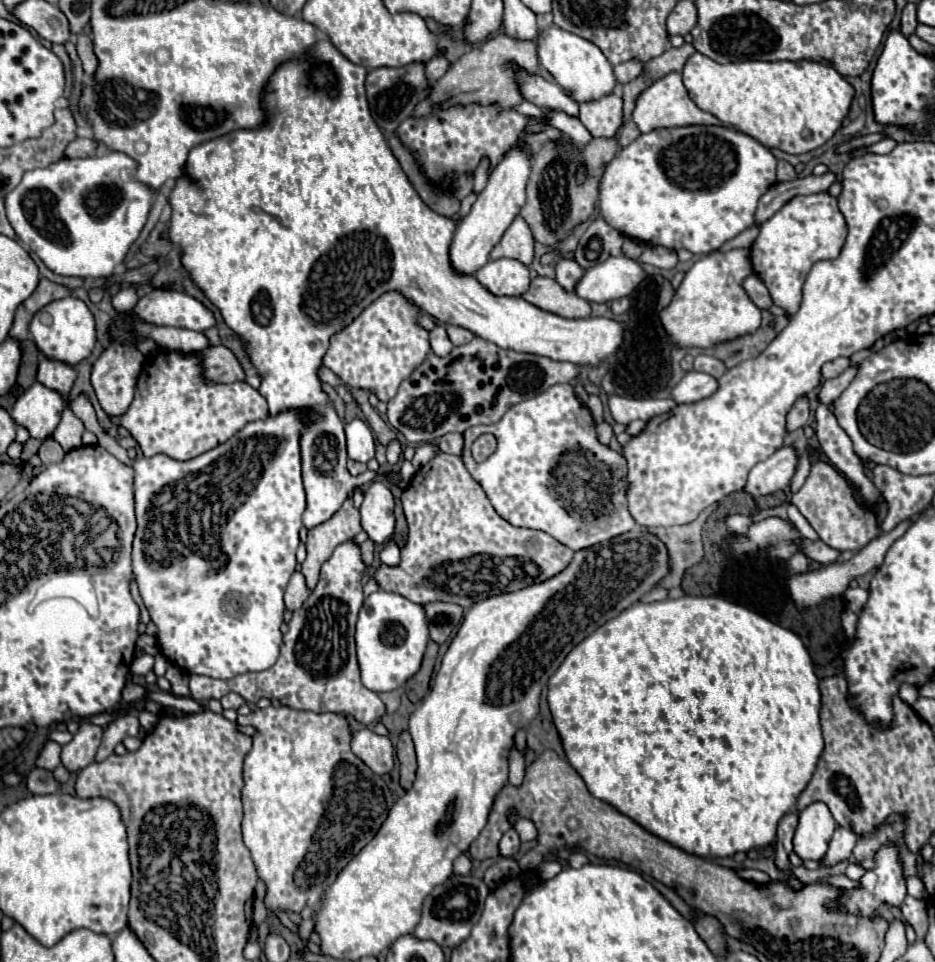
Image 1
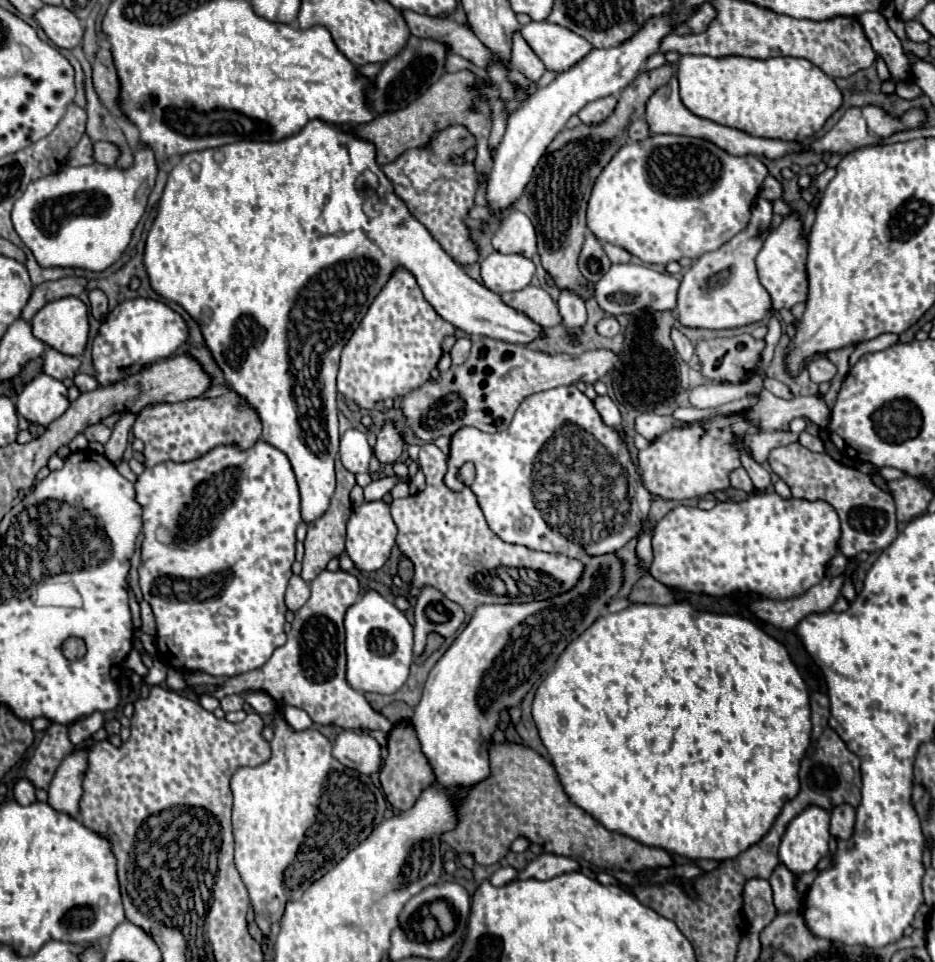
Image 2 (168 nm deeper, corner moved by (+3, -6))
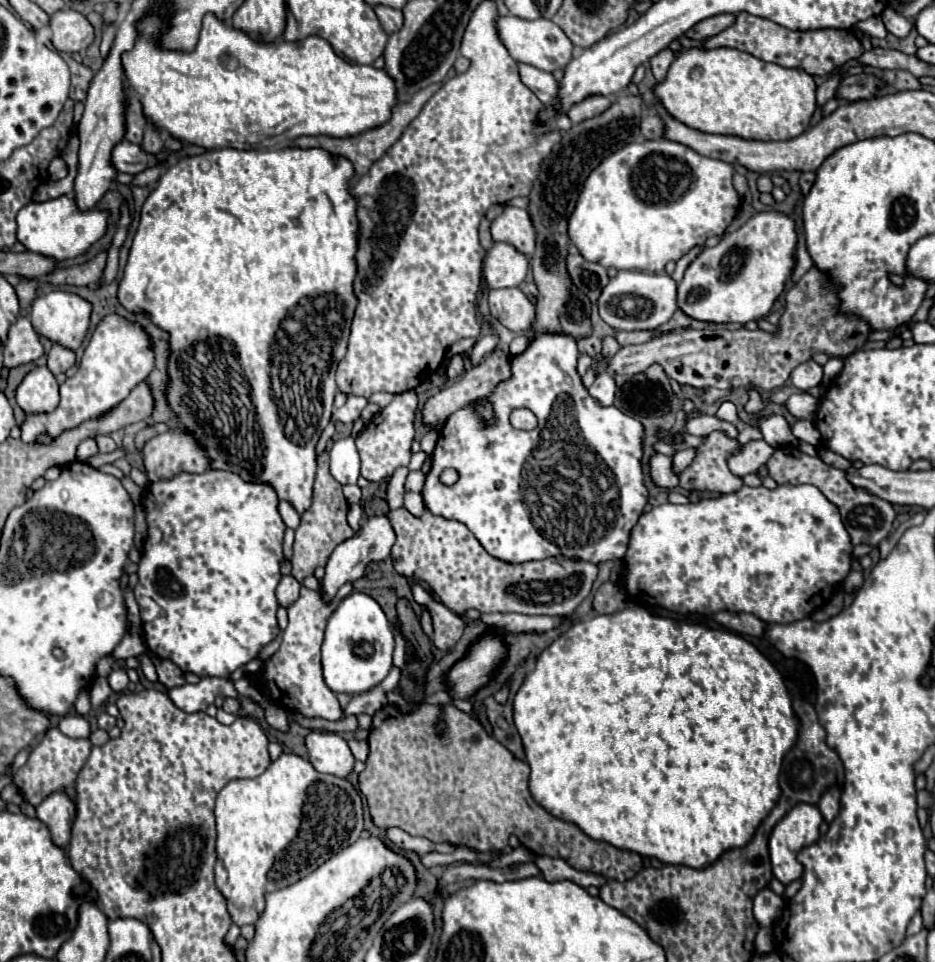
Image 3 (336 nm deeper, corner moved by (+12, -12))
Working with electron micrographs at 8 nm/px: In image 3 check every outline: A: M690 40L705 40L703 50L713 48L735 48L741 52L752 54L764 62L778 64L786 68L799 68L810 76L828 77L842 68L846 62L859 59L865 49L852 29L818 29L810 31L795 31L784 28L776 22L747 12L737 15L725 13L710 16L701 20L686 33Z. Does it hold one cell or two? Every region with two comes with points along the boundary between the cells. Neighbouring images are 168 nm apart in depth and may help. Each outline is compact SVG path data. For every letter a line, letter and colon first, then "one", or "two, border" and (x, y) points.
A: two, border (735, 15), (733, 22), (728, 27), (704, 39)

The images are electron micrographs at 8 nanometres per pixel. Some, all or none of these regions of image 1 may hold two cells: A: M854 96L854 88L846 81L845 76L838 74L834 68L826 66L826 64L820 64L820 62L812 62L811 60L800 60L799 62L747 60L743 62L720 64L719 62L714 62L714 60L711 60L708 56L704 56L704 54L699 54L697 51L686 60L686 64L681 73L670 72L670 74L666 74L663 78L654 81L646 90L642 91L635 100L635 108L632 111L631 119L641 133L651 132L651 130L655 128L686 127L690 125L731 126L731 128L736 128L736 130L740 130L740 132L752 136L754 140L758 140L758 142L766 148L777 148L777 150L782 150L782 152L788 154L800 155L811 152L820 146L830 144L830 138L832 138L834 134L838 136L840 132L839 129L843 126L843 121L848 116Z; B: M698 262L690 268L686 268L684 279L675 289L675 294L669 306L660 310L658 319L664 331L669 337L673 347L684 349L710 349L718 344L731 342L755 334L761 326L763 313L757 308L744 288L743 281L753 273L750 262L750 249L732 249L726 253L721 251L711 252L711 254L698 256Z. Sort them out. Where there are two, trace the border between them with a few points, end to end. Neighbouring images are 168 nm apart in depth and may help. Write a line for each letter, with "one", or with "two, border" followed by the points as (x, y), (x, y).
A: two, border (681, 73), (681, 80), (689, 97), (699, 107), (709, 111), (721, 124)
B: one

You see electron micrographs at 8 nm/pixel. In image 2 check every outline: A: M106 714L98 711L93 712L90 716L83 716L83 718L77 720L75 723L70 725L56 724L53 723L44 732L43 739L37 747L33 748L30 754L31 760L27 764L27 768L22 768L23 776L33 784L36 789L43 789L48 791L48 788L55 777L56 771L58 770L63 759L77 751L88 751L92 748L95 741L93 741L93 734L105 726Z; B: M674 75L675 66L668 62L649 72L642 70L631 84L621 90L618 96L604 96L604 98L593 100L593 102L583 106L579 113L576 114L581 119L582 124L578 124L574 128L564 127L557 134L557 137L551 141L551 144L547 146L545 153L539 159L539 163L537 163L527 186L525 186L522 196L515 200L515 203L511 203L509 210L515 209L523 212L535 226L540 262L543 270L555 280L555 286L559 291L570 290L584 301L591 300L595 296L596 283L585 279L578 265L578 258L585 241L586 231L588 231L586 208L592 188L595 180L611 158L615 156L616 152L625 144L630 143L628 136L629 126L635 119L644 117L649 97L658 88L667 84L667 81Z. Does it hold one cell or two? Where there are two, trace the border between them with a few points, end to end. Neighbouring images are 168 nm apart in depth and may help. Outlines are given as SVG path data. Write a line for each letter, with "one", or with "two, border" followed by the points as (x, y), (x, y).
A: two, border (68, 725), (67, 734), (74, 743), (78, 743), (89, 736), (91, 737)
B: two, border (617, 96), (614, 110), (605, 119), (594, 124), (582, 123)

